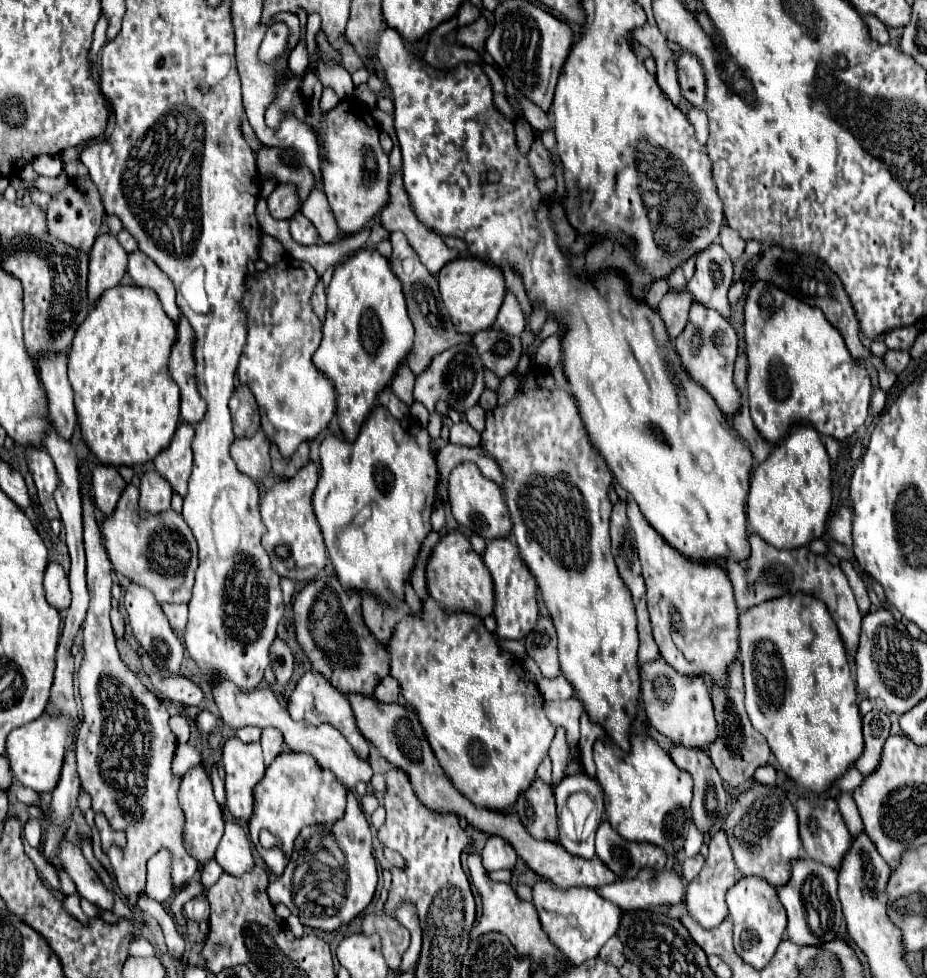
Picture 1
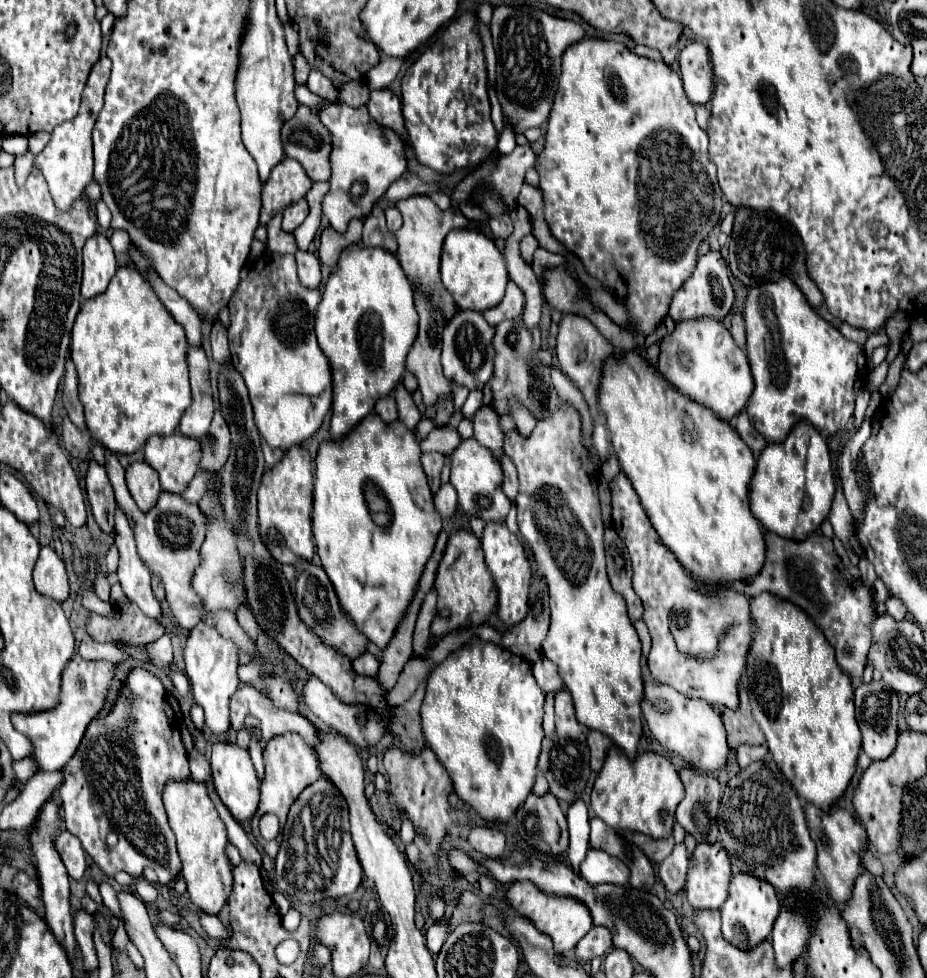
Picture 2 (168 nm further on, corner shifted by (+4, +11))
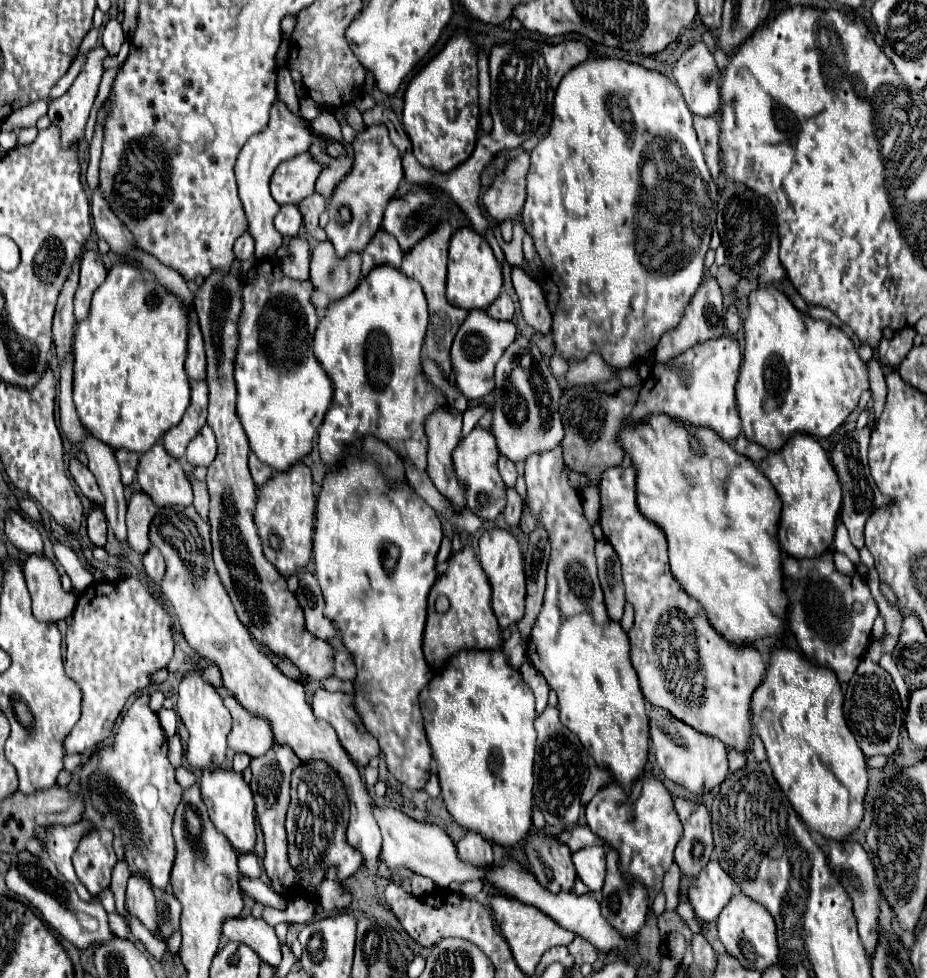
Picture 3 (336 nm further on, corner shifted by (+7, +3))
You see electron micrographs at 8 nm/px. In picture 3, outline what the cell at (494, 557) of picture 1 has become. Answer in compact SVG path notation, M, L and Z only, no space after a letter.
M493 528L483 532L479 540L479 554L477 554L489 582L493 588L493 612L499 620L501 630L509 630L515 626L523 616L523 602L525 602L525 572L523 572L523 554L519 548L517 538L501 528Z

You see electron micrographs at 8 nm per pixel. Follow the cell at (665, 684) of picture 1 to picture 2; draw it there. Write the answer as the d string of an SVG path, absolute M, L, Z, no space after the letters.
M650 680L644 686L642 712L652 738L658 740L662 748L680 756L688 766L702 772L716 772L726 766L730 748L726 742L724 722L720 720L720 714L716 714L714 708L708 708L708 704L704 704L702 700L692 700L688 696L682 696L668 684L656 684L654 680Z

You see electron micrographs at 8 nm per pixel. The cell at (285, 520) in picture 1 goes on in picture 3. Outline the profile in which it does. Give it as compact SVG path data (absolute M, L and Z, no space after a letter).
M297 462L285 472L277 472L269 482L259 488L259 500L255 510L255 526L263 542L265 558L283 574L299 574L311 560L315 522L315 490L307 464Z

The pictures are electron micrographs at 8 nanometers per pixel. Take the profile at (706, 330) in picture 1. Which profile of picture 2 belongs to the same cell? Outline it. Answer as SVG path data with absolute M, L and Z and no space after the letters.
M686 320L686 322L676 324L674 332L670 336L666 336L664 342L660 344L658 372L686 398L710 408L720 420L726 420L726 422L730 422L744 410L748 396L752 394L752 388L754 388L746 352L736 346L732 334L718 320Z

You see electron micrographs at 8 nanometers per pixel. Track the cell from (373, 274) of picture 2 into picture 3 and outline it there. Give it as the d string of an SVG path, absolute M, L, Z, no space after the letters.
M381 264L381 268L373 268L367 278L359 280L357 288L349 296L329 304L313 340L315 358L321 362L323 370L329 374L335 386L335 396L319 428L317 440L321 458L327 464L335 466L343 458L345 444L355 444L359 438L375 434L419 470L427 468L423 422L427 414L431 414L447 400L421 374L421 344L425 336L425 324L427 302L421 286L415 280L407 278L401 270L387 264Z

